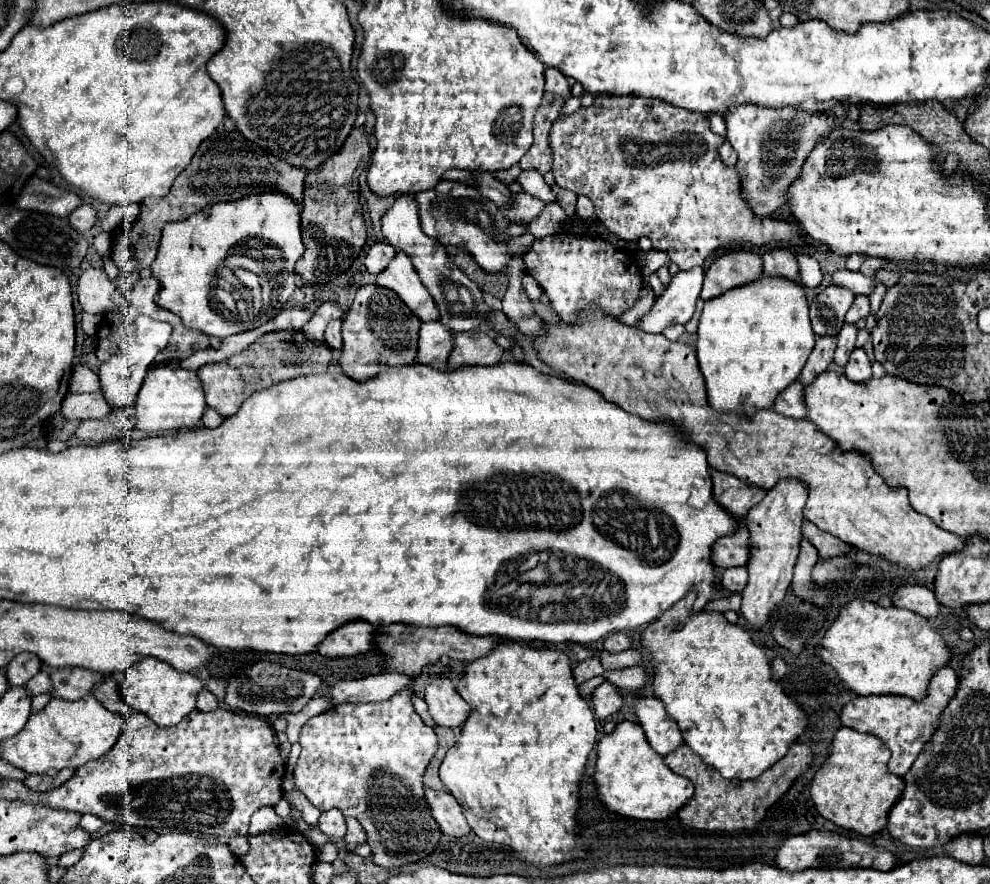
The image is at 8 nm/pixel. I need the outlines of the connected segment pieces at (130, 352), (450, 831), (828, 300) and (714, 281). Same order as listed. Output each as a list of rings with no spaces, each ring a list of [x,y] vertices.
[[[139,316],[133,324],[127,326],[119,350],[107,362],[103,362],[99,366],[101,390],[107,398],[107,402],[111,402],[111,406],[133,406],[135,404],[135,398],[143,384],[145,372],[151,366],[157,352],[167,346],[169,336],[171,336],[171,324],[153,320],[149,316]]]
[[[425,788],[425,800],[431,808],[431,814],[433,814],[439,830],[445,836],[461,838],[467,832],[471,832],[471,828],[467,826],[463,814],[461,814],[461,806],[457,804],[457,800],[449,792]]]
[[[829,284],[809,304],[813,332],[819,336],[837,336],[845,322],[845,312],[853,304],[853,300],[855,300],[853,290]]]
[[[729,250],[717,256],[707,268],[701,298],[703,300],[715,298],[725,290],[757,280],[761,274],[763,274],[763,264],[759,254],[749,250]]]

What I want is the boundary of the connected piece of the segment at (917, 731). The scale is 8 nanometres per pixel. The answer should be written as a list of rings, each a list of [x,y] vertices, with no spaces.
[[[941,666],[931,676],[931,686],[923,700],[913,700],[907,696],[893,696],[893,694],[857,696],[853,702],[843,706],[839,718],[843,726],[879,736],[891,750],[889,770],[897,776],[903,776],[915,762],[923,744],[931,738],[931,730],[935,730],[935,718],[939,718],[939,710],[947,706],[947,702],[951,700],[951,694],[955,694],[955,686],[957,686],[955,670],[951,666]]]

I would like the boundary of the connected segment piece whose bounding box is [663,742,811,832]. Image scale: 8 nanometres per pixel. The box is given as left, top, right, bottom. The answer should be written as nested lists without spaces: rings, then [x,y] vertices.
[[[793,742],[789,746],[789,752],[771,766],[771,770],[767,768],[757,780],[745,782],[727,782],[727,780],[715,780],[715,770],[705,768],[705,764],[699,760],[699,756],[695,756],[691,752],[691,748],[687,744],[681,744],[677,750],[669,752],[665,758],[665,764],[679,774],[691,774],[691,782],[695,784],[695,794],[693,798],[679,808],[677,818],[679,822],[683,822],[689,828],[697,828],[697,830],[709,830],[709,832],[733,832],[733,830],[745,830],[745,828],[753,828],[767,812],[769,806],[773,806],[785,792],[787,788],[793,784],[793,780],[807,770],[807,766],[811,764],[811,750],[801,744],[801,742]]]

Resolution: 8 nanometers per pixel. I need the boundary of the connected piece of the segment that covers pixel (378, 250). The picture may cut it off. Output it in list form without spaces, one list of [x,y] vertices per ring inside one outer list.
[[[375,242],[369,246],[367,256],[365,256],[365,268],[373,274],[377,274],[379,270],[385,270],[387,262],[393,258],[393,254],[397,254],[397,250],[389,244],[389,242]]]

